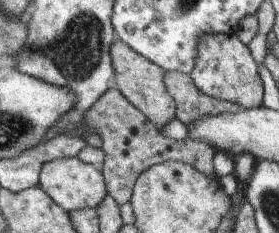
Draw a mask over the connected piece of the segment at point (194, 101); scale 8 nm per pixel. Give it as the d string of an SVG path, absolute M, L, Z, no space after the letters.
M165 71L163 81L166 92L174 101L175 116L185 126L197 121L198 117L216 113L235 113L240 110L234 103L198 92L187 74Z

